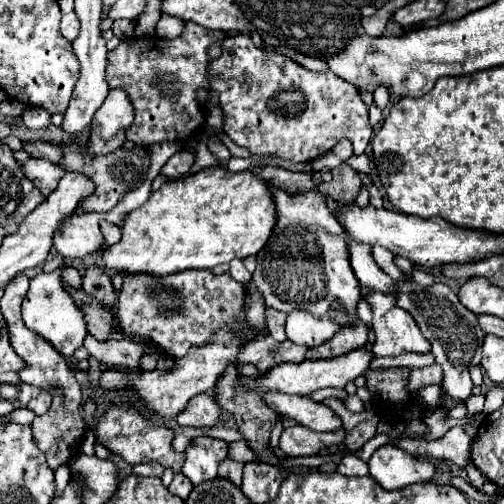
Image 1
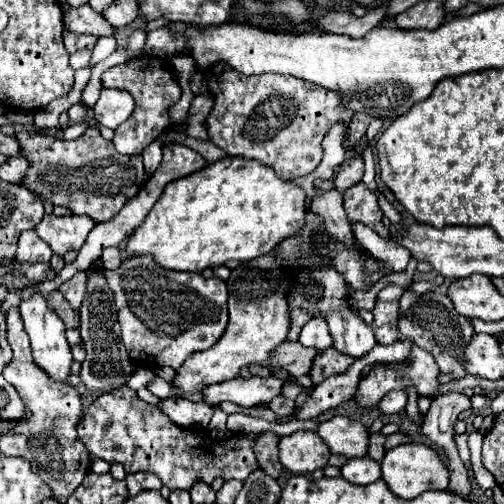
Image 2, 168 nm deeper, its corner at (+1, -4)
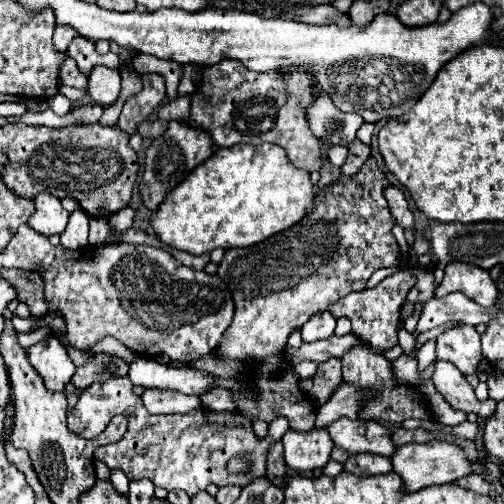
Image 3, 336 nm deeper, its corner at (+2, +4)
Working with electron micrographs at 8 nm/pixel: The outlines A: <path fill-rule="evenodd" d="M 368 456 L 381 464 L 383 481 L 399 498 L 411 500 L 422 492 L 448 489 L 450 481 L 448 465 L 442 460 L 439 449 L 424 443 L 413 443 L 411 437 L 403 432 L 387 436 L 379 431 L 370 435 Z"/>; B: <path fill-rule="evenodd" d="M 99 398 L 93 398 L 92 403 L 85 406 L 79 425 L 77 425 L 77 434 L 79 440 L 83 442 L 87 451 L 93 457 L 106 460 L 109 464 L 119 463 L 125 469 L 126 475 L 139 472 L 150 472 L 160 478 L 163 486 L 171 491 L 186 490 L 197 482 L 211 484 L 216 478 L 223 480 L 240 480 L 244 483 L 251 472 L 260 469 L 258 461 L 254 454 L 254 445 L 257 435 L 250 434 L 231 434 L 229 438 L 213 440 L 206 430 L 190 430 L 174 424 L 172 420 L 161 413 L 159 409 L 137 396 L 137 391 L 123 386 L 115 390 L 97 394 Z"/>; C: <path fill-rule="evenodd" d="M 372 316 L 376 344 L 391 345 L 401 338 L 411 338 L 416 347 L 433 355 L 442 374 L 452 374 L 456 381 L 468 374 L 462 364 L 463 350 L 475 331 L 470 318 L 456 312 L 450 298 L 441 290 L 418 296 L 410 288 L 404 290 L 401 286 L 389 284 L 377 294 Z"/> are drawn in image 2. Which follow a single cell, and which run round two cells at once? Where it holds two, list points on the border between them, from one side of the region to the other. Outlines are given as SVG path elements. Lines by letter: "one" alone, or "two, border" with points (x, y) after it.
A: two, border (411, 442), (391, 447), (384, 454), (380, 462)
B: one
C: two, border (405, 290), (399, 297), (399, 313), (396, 321), (397, 332), (401, 337)

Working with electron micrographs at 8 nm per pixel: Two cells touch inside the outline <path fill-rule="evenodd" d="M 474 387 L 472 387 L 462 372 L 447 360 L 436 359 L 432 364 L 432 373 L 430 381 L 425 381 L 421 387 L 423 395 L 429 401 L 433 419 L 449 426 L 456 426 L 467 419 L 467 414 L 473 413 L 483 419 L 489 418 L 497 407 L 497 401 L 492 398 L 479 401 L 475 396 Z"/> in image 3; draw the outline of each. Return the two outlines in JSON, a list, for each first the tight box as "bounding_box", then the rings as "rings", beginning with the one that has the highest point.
[{"bounding_box":[430,359,497,419],"rings":[[[436,359],[432,364],[430,382],[438,389],[451,408],[473,413],[483,419],[489,418],[497,407],[497,401],[492,398],[479,401],[472,387],[462,372],[447,360]]]},{"bounding_box":[421,381,467,426],"rings":[[[425,381],[421,387],[423,395],[429,401],[433,419],[449,426],[456,426],[467,419],[467,413],[462,410],[451,408],[444,397],[439,395],[438,389],[430,381]]]}]

